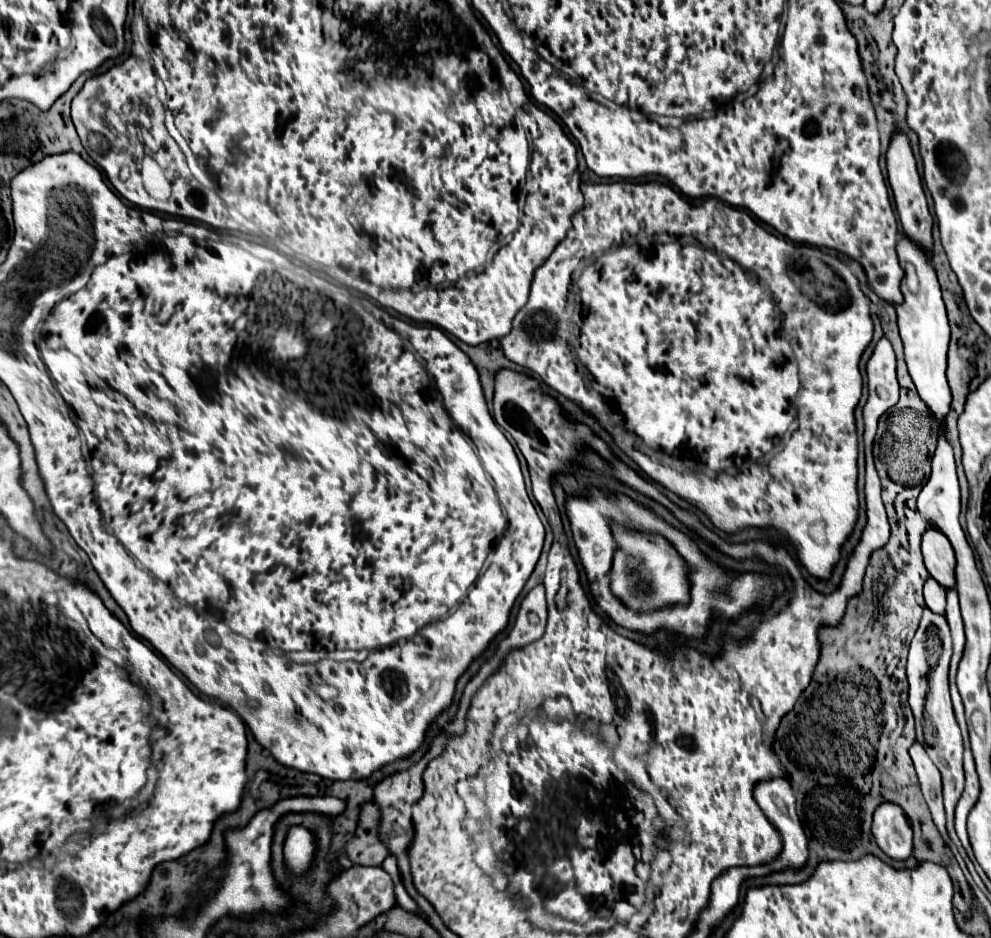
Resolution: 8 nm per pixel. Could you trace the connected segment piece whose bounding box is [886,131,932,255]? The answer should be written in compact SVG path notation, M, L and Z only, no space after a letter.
M894 131L892 139L890 139L890 147L886 153L886 169L888 169L890 185L894 185L896 211L898 211L898 217L902 221L904 233L910 239L914 239L920 247L926 247L926 251L930 255L932 253L932 215L928 211L928 203L926 203L920 175L916 171L916 159L914 159L912 149L910 149L910 139L904 131Z

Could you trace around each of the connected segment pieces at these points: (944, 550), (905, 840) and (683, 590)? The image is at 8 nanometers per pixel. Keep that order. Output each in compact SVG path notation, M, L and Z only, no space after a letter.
M930 527L922 535L922 555L924 555L928 573L938 583L942 583L942 587L946 587L946 589L954 587L956 557L954 557L954 549L952 549L948 537L942 531Z
M882 803L882 807L876 809L872 835L890 859L904 861L912 855L912 827L898 805Z
M614 525L614 537L618 539L618 551L614 555L614 567L610 575L610 589L614 595L618 595L628 607L634 607L636 611L656 609L676 601L682 604L689 602L688 568L683 558L672 547L668 547L666 541L658 539L658 535L632 533L620 525Z

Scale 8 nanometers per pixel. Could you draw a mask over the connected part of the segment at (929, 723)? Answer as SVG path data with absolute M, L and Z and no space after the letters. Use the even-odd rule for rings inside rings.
M924 609L924 615L920 619L920 627L910 643L908 653L908 683L910 683L910 707L916 719L916 735L918 741L924 745L926 753L942 773L942 785L944 785L944 807L946 807L946 819L948 819L948 833L952 841L958 841L954 831L954 807L964 791L964 771L962 771L962 735L960 727L956 723L952 701L948 693L948 665L952 657L952 635L950 627L946 623L946 617L940 613ZM916 681L928 683L928 693L922 703L922 713L918 713L918 699L916 699Z

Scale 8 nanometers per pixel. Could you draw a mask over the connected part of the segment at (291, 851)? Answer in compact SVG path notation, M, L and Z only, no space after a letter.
M304 827L290 829L288 839L284 843L284 859L288 869L294 871L294 875L302 875L312 867L314 851L316 851L316 843L308 829Z

